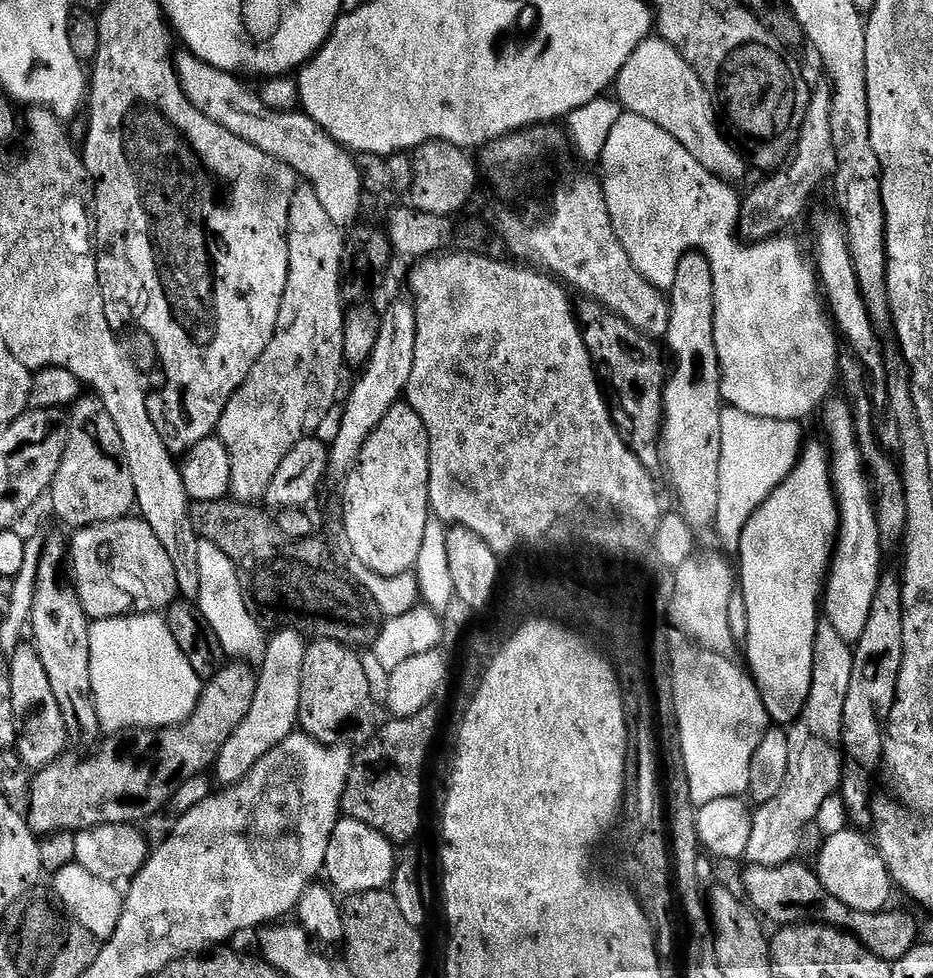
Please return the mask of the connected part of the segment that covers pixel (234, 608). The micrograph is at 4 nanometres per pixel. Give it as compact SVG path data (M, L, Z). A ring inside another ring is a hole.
M200 541L198 546L198 578L200 579L200 614L206 618L222 646L225 657L240 662L259 662L264 659L268 645L265 629L261 621L249 612L244 601L244 591L238 578L238 570L214 542ZM253 660L253 661L252 661Z

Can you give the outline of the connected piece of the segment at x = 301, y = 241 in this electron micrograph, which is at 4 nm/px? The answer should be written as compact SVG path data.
M307 186L297 187L294 194L294 202L290 204L290 214L288 215L288 245L290 246L290 274L286 282L286 294L282 294L282 310L278 314L278 326L274 330L274 338L270 338L270 346L258 358L254 370L246 378L246 382L241 388L233 394L226 410L220 419L218 429L218 438L226 446L226 454L230 454L230 478L232 479L231 495L239 500L241 504L256 504L263 501L266 490L270 486L270 481L282 466L282 458L298 446L308 436L316 436L319 428L323 426L324 419L332 412L332 407L336 404L336 395L340 392L340 371L345 371L344 363L344 318L346 315L346 305L344 297L340 295L340 271L342 270L342 254L344 253L345 233L334 222L330 222L330 217L326 214L325 208L322 207L322 201L314 190Z

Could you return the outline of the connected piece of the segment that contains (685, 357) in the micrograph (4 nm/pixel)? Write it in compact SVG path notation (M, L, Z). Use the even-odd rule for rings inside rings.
M700 251L687 252L678 262L678 271L666 296L668 302L668 334L666 343L670 353L670 371L664 386L664 427L660 429L662 468L668 471L672 492L676 495L678 513L696 534L713 531L718 514L718 470L722 454L722 397L720 394L720 363L718 346L714 338L714 314L716 313L716 283L710 270L710 262Z

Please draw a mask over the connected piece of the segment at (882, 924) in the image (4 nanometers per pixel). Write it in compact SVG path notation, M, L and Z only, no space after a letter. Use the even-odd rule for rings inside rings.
M789 862L773 868L761 864L745 867L743 895L747 903L769 925L824 924L828 928L838 928L850 936L855 936L858 943L866 946L866 950L889 962L900 960L916 947L916 924L906 913L885 910L866 914L862 910L850 910L844 902L838 902L838 898L834 898L834 894L830 894L826 886L822 886L822 882L809 865L807 868L800 863Z

